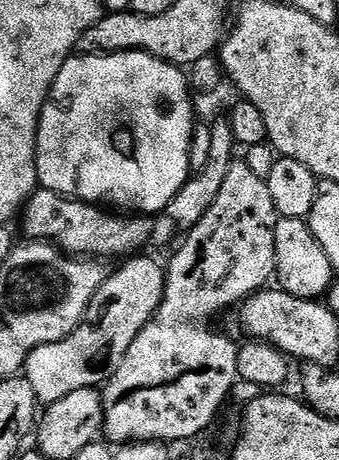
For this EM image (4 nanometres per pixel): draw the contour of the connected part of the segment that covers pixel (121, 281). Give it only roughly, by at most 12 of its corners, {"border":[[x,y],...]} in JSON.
{"border":[[128,258],[23,375],[41,405],[99,389],[164,301],[166,268]]}

